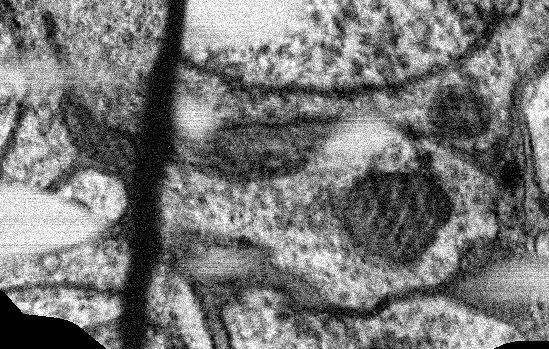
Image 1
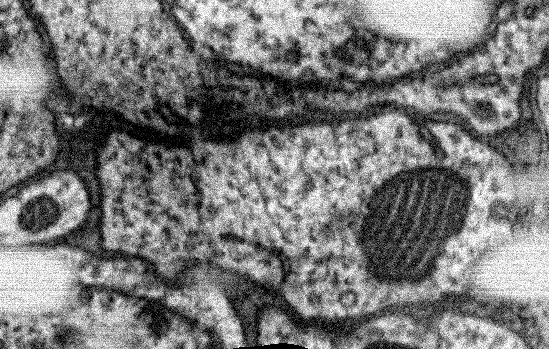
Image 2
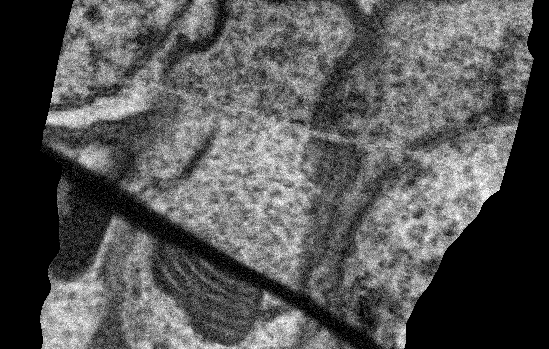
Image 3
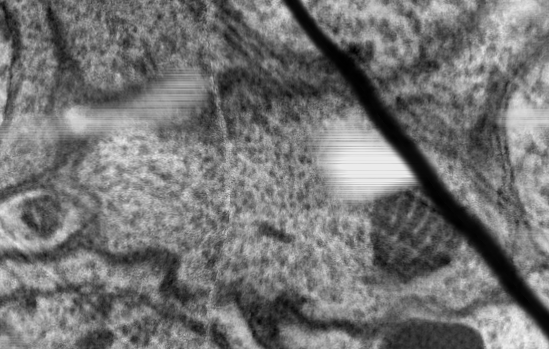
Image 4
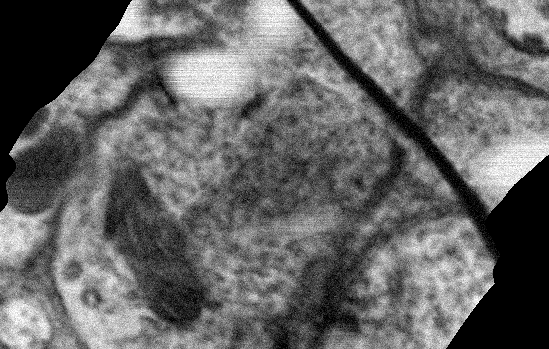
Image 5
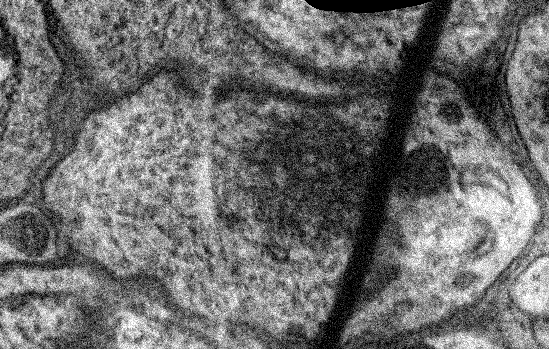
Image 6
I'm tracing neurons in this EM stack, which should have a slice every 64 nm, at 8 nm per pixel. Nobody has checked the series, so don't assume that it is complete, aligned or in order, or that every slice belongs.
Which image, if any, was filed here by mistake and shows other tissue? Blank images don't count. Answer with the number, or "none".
none

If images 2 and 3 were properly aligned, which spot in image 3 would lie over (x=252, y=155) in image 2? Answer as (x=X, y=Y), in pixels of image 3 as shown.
(x=287, y=179)

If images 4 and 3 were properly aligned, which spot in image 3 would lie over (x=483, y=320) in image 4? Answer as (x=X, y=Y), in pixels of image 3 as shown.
(x=87, y=288)

